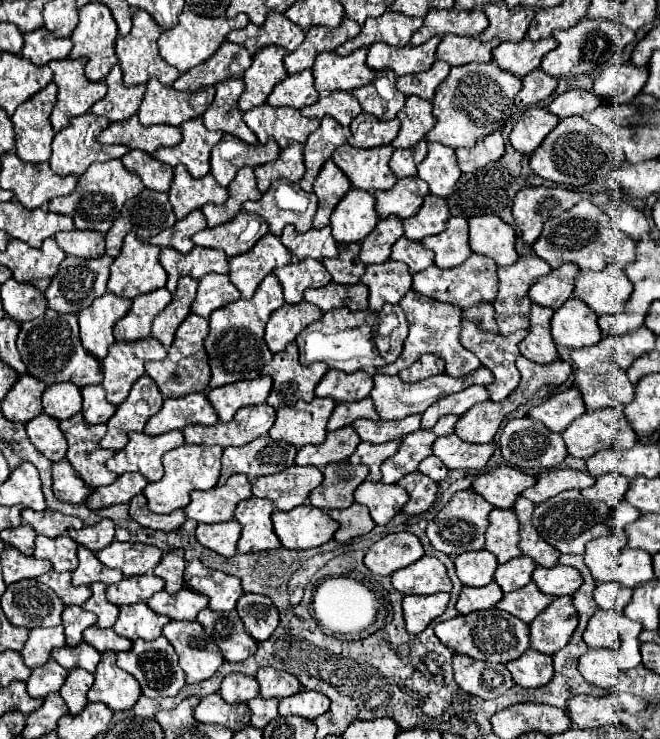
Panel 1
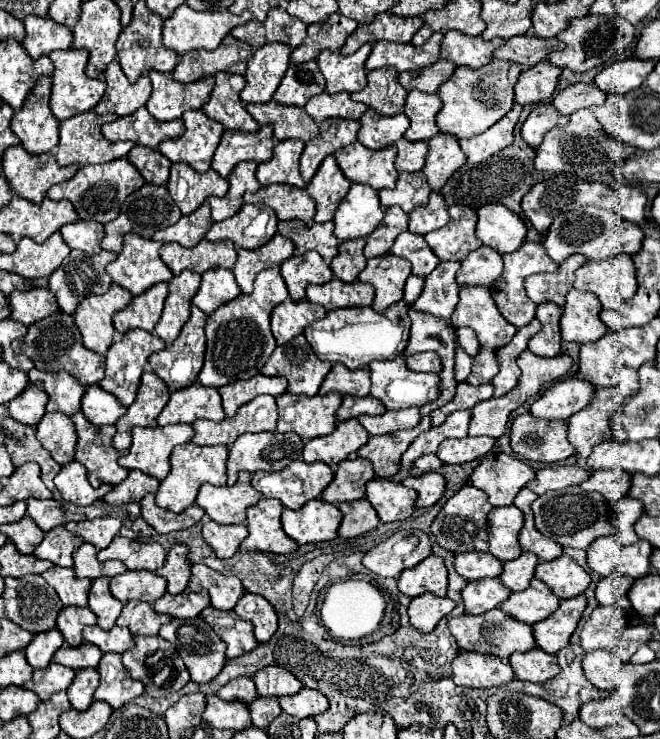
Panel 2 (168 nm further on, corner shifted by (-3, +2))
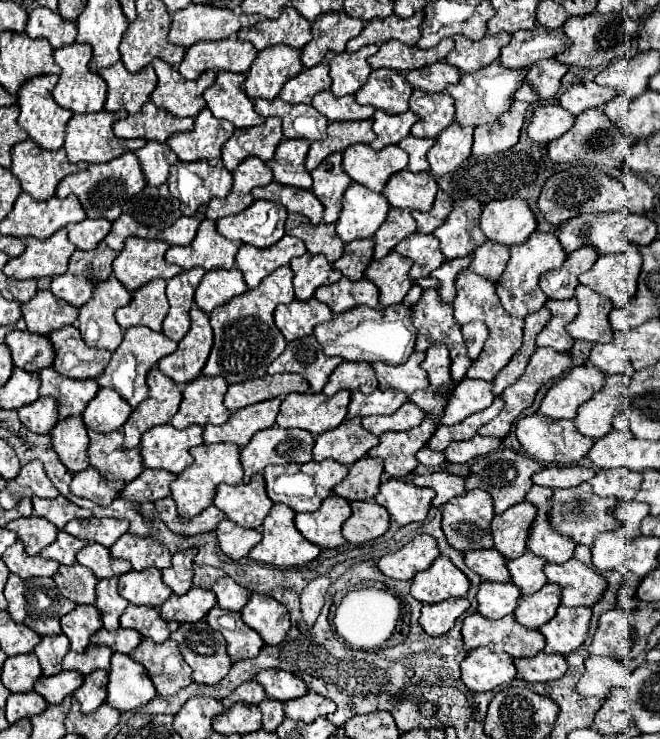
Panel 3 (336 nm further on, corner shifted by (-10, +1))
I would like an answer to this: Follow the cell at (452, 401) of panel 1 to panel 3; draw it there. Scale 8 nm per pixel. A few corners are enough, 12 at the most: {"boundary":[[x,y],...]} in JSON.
{"boundary":[[463,379],[451,393],[441,425],[493,403],[491,383]]}

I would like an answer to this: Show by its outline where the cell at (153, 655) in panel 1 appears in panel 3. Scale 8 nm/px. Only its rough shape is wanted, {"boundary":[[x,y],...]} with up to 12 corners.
{"boundary":[[143,639],[131,657],[161,697],[193,681],[175,641]]}

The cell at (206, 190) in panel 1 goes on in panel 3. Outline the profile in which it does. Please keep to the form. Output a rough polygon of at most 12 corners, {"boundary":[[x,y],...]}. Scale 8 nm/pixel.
{"boundary":[[179,161],[167,185],[183,215],[225,199],[233,177],[223,165]]}

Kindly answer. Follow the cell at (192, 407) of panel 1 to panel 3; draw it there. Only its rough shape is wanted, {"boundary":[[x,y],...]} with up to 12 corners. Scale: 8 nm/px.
{"boundary":[[199,375],[171,425],[223,425],[227,381]]}

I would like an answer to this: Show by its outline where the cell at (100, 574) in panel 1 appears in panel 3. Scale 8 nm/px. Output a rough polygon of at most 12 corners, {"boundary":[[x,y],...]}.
{"boundary":[[89,543],[77,553],[77,563],[97,579],[127,573],[131,563],[113,559],[109,549]]}

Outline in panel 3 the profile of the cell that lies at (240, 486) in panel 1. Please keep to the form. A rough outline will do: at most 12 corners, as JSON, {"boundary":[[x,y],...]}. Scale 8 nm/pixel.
{"boundary":[[263,475],[221,483],[213,505],[233,523],[257,529],[273,503]]}

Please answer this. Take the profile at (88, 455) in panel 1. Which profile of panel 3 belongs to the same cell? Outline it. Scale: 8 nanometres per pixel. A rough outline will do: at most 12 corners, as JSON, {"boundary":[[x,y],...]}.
{"boundary":[[89,433],[89,463],[107,481],[133,481],[139,447],[123,433]]}

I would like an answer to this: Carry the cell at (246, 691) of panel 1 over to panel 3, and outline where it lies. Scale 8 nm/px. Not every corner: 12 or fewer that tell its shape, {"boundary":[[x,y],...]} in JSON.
{"boundary":[[245,681],[221,703],[229,709],[235,703],[259,705],[265,689],[257,681]]}

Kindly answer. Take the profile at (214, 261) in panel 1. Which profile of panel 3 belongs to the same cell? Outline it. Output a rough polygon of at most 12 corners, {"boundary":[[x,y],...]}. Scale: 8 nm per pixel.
{"boundary":[[203,219],[187,247],[169,247],[167,263],[231,269],[243,243],[219,237]]}

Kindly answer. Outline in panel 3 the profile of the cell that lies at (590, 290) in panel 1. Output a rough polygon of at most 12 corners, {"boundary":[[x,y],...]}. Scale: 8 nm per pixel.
{"boundary":[[637,247],[599,255],[579,283],[625,307],[637,293]]}

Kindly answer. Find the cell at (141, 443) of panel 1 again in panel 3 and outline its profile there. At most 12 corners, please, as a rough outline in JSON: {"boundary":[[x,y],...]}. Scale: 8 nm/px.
{"boundary":[[157,425],[141,437],[143,465],[181,473],[203,429]]}

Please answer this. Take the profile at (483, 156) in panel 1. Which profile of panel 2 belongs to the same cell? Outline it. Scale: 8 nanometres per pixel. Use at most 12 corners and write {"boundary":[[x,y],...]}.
{"boundary":[[522,106],[492,128],[460,140],[468,162],[478,164],[512,144]]}

